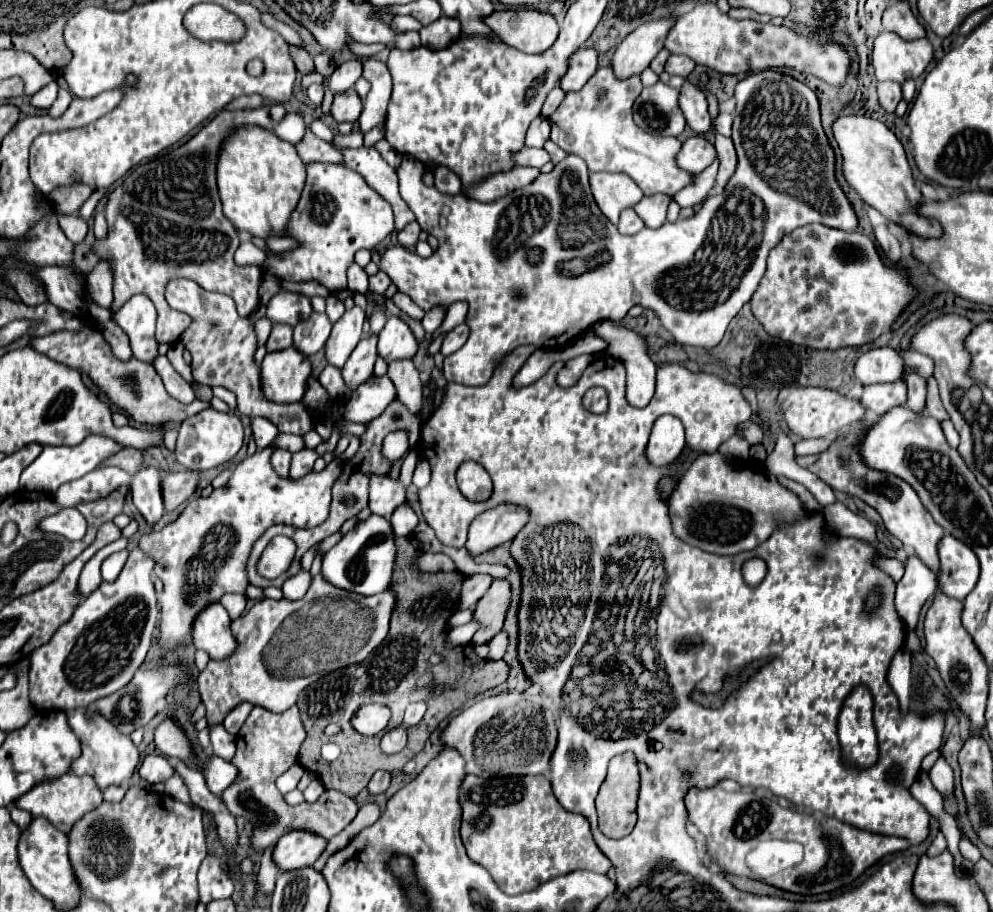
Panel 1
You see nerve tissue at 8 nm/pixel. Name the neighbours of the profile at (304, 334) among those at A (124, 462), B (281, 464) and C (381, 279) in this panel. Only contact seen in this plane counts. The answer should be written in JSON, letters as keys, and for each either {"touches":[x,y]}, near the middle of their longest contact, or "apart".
{"A":"apart","B":"apart","C":"apart"}

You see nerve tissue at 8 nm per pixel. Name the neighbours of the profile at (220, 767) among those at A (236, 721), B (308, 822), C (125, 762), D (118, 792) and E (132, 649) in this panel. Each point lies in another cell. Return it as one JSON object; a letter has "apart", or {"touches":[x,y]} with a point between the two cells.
{"A":"apart","B":{"touches":[233,780]},"C":"apart","D":"apart","E":"apart"}

